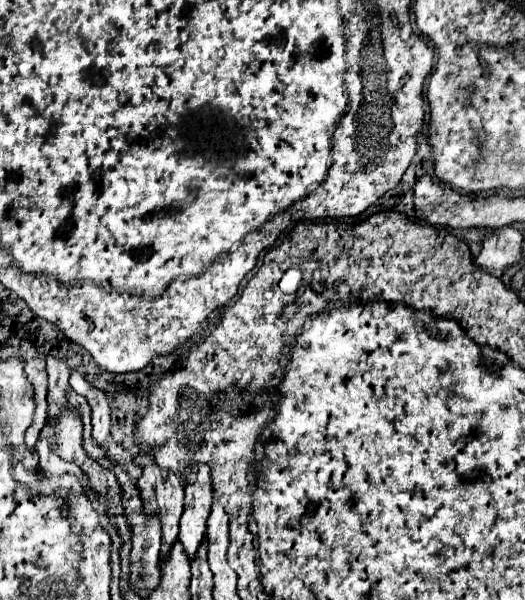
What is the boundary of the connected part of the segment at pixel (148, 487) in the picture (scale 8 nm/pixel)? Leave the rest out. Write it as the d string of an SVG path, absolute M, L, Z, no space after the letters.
M154 452L140 453L134 458L135 464L143 468L138 480L137 488L142 500L148 500L148 508L152 512L160 514L162 522L162 550L160 556L164 556L170 546L178 540L178 520L182 514L184 504L184 486L182 478L174 472L168 472L166 478L162 478L160 468L148 462L154 460Z

